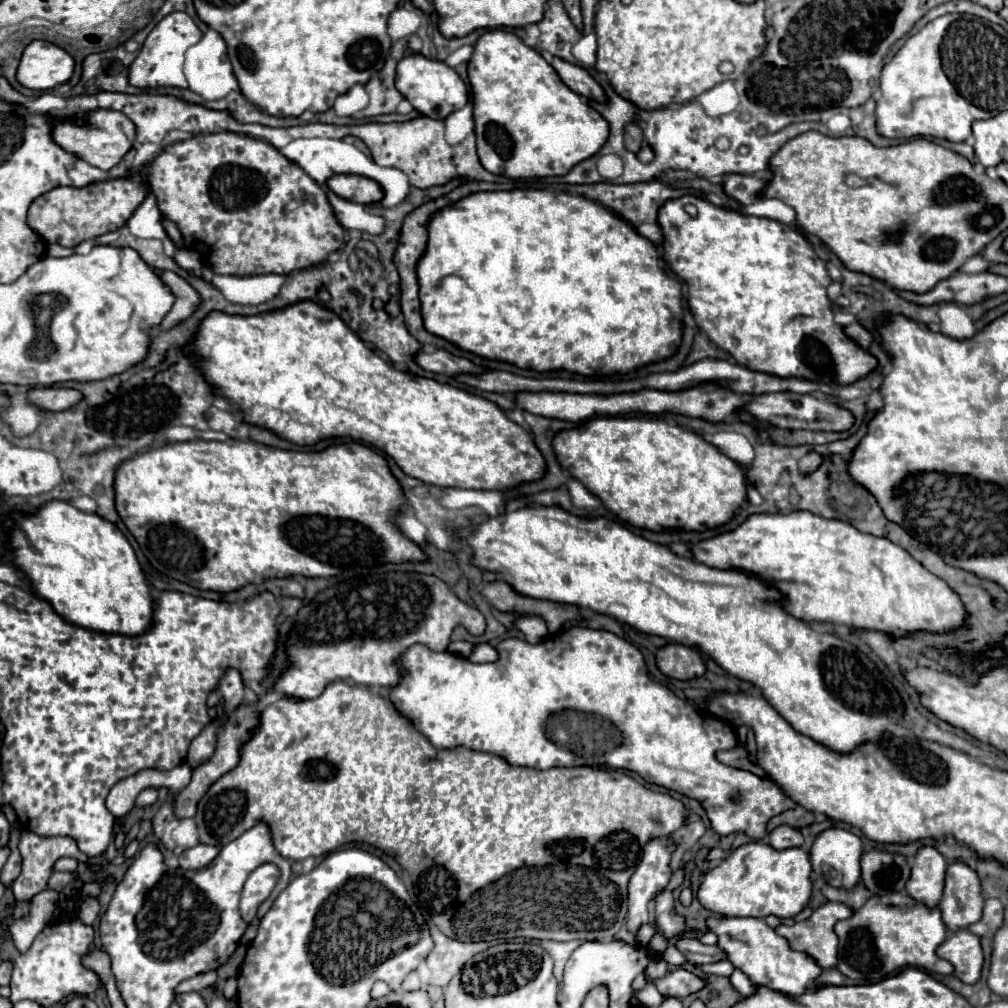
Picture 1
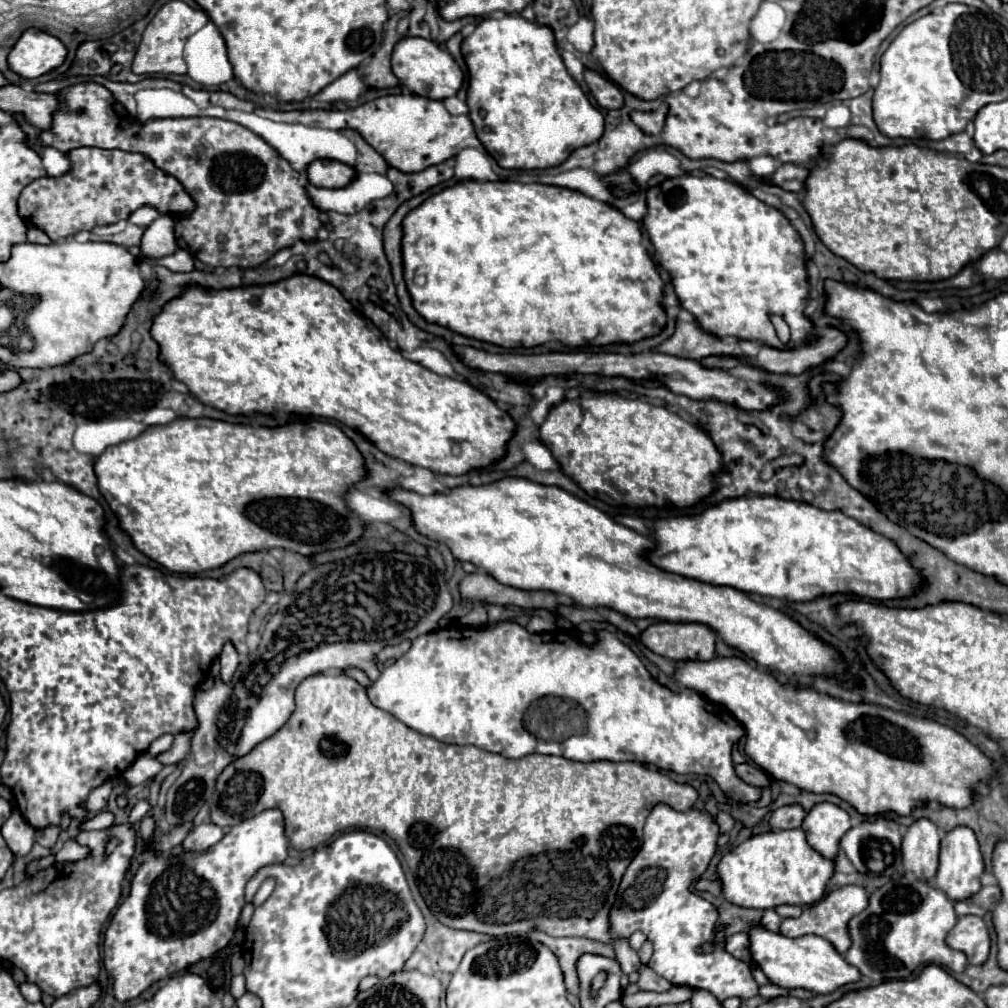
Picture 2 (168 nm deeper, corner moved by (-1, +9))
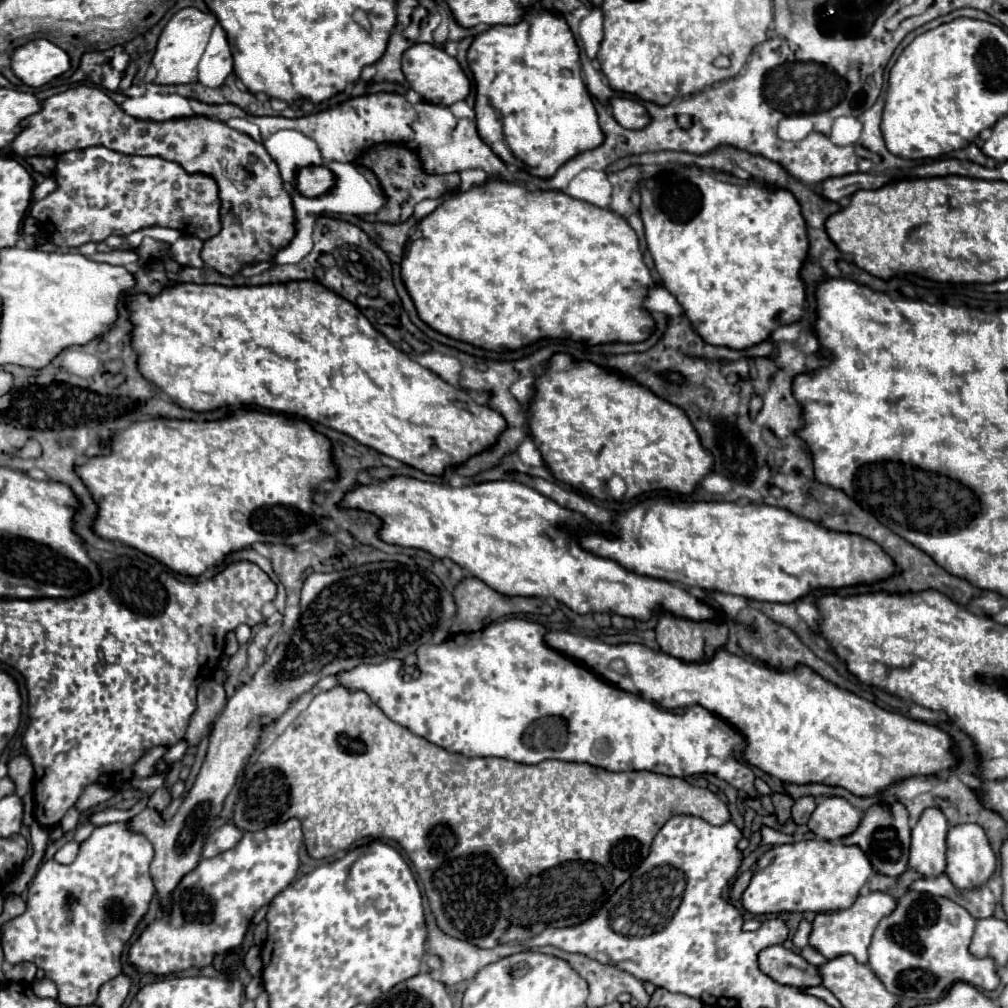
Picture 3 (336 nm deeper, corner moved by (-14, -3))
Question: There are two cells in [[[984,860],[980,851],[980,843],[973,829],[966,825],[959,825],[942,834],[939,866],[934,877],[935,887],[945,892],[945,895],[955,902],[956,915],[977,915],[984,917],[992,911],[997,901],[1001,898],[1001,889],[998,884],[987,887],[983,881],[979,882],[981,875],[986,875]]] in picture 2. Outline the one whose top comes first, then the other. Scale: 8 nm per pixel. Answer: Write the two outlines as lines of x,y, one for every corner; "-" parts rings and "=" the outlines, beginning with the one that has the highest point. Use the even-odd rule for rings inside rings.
966,825
953,827
953,829
942,834
939,866
933,883
955,903
972,898
984,884
983,881
979,882
979,877
983,874
986,875
983,862
980,843
973,829
966,827
=
993,883
992,886
987,887
987,884
983,884
981,890
972,898
956,902
956,915
958,917
977,915
983,918
989,911
992,911
1001,898
1001,889
998,884

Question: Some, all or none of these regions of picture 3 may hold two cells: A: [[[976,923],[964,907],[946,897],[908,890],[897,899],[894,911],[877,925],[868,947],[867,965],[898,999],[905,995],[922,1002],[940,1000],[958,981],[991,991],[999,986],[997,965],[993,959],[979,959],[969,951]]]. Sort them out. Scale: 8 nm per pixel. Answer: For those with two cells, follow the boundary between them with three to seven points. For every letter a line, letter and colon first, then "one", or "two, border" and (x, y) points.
A: one

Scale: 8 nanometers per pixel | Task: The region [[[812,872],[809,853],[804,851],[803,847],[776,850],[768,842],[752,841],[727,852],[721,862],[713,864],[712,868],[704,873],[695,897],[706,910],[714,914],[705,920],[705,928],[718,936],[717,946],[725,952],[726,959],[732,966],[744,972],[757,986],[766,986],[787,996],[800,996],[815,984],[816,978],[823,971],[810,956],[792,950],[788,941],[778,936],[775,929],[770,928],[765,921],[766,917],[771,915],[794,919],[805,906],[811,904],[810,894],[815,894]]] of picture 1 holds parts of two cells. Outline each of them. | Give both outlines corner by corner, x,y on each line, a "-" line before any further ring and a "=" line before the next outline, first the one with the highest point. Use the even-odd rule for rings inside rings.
758,841
748,842
738,846
736,850
727,852
724,859
704,873
700,888
696,894
698,902
709,912
719,917
755,917
766,919
767,916
778,916
784,919
794,919
796,914
811,904
810,894
814,896
813,872
809,853
800,848
788,848
787,850
776,850
770,843
=
714,914
705,920
705,928
718,936
717,946
722,952
725,952
726,959
730,961
732,966
744,972
757,986
766,986
771,990
776,990
776,992
787,994
787,996
800,996
808,987
815,984
816,978
823,971
810,956
792,950
788,941
778,936
775,929
770,928
763,918
719,917

